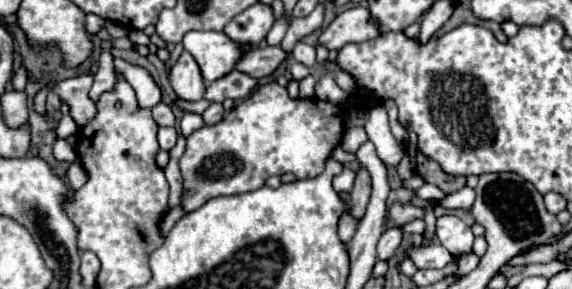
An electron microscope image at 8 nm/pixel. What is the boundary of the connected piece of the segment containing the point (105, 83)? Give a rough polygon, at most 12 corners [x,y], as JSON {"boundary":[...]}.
{"boundary":[[110,41],[100,45],[100,69],[94,75],[88,97],[96,101],[100,93],[114,87],[114,63]]}

